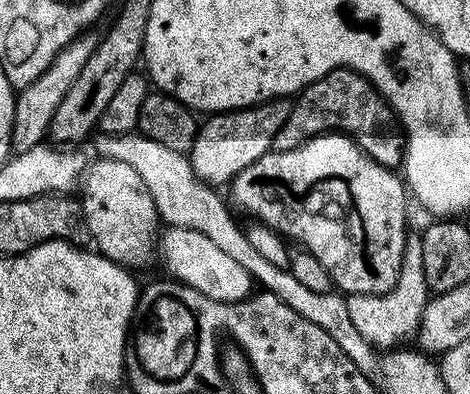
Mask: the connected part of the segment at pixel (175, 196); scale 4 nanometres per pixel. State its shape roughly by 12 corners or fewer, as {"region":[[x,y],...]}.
{"region":[[139,132],[92,139],[146,182],[161,220],[210,237],[365,373],[377,348],[348,300],[266,261],[189,156]]}

